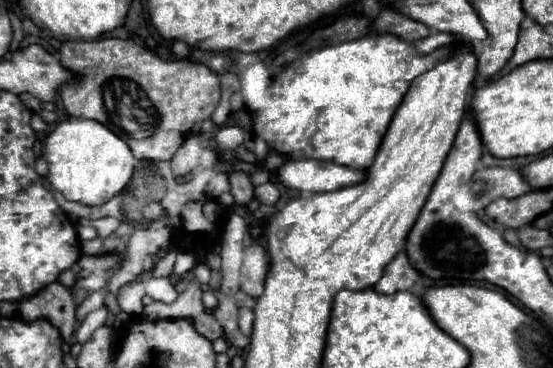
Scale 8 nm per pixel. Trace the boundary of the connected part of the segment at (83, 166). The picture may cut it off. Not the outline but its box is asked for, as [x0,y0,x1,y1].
[42,118,136,206]

